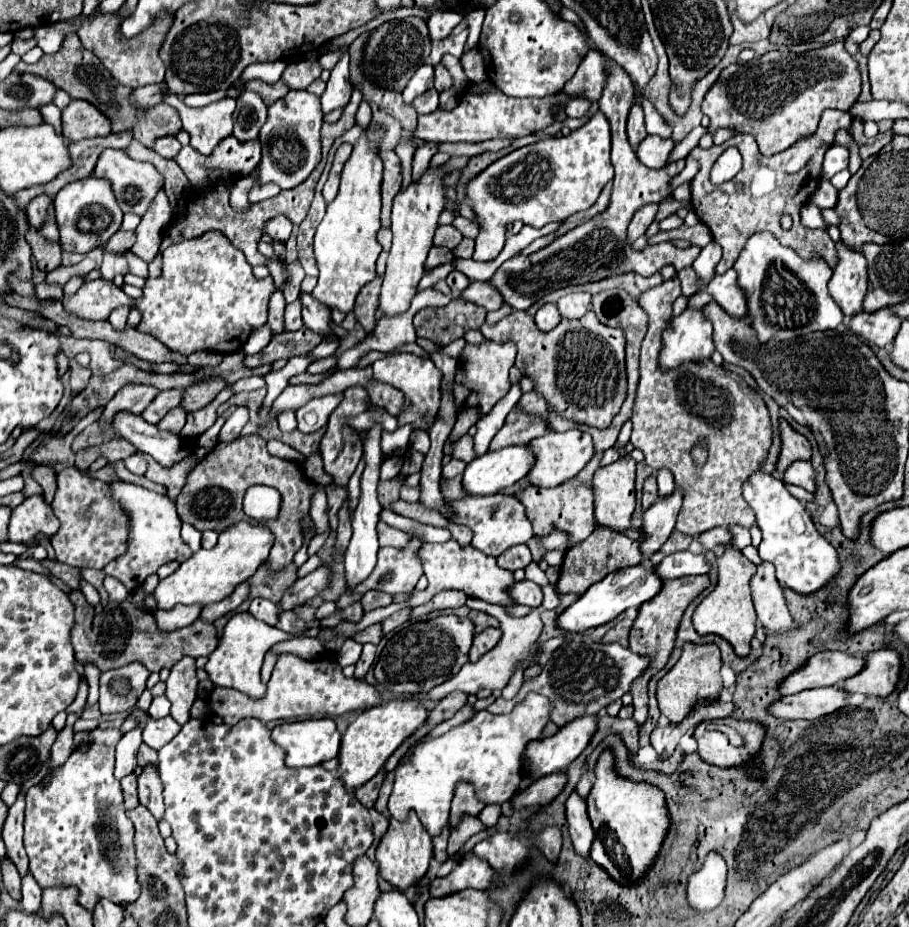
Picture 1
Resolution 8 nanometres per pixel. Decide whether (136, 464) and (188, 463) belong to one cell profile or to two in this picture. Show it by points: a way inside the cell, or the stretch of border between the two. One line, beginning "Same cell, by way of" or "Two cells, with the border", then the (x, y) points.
Two cells, with the border (136, 453), (137, 455), (143, 457), (145, 461), (147, 461), (147, 472), (145, 473), (145, 476)

